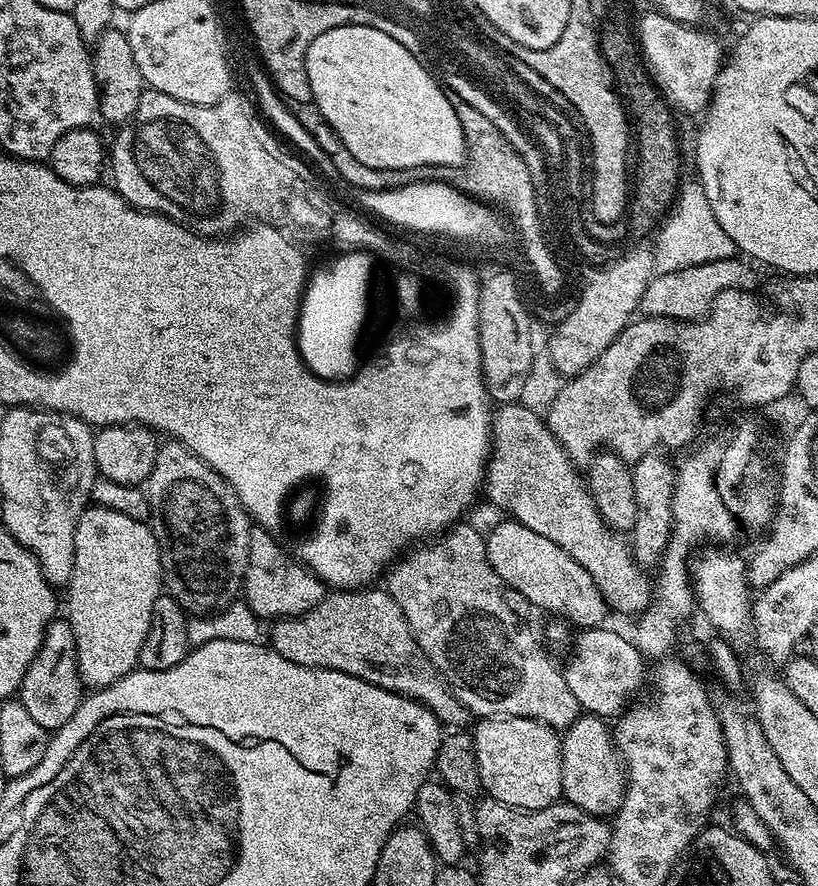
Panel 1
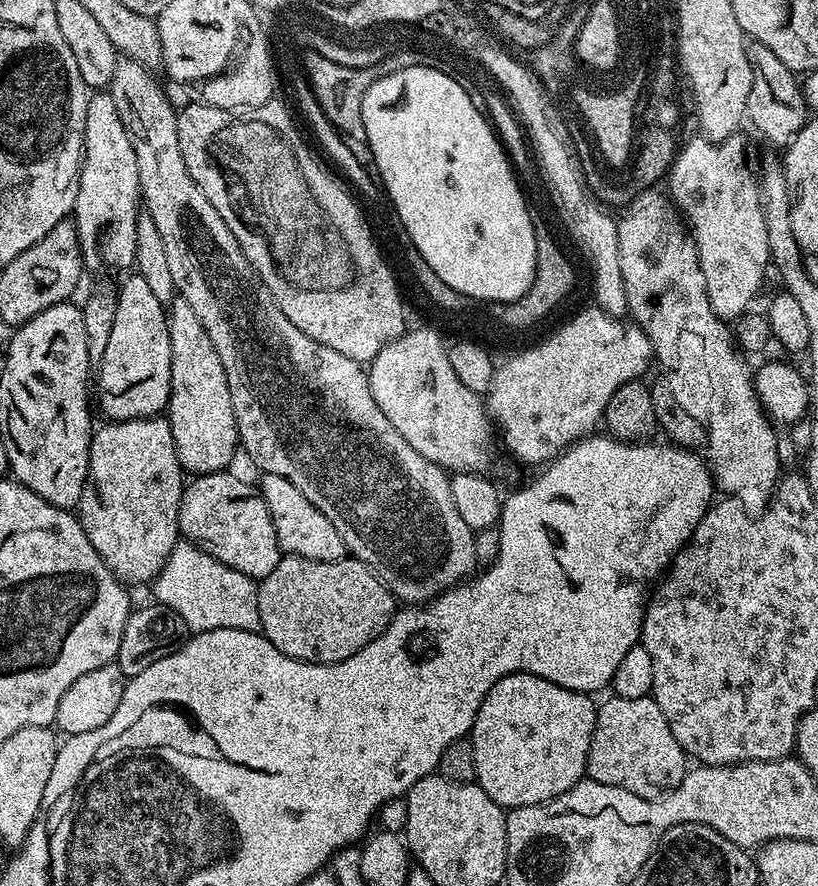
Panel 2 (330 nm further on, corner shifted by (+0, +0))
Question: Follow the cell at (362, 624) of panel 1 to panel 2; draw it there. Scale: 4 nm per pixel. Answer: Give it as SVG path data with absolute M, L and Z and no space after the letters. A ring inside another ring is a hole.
M281 555L274 570L259 581L256 593L259 631L283 656L305 660L307 664L337 664L350 658L362 650L362 646L377 640L398 611L398 601L392 591L376 577L370 566L355 558L322 562L301 556Z

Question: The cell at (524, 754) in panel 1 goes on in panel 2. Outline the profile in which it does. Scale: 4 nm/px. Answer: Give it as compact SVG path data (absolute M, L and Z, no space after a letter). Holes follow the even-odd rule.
M512 672L494 682L472 723L475 783L505 810L544 804L558 798L585 779L590 738L596 725L597 701L589 693L575 692L529 672Z

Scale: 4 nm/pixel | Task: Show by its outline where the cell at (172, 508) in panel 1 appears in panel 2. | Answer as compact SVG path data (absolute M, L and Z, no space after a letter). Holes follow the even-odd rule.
M177 298L172 301L167 313L172 355L172 394L168 398L166 419L172 428L172 437L181 469L193 477L225 471L229 467L228 463L235 458L236 452L238 456L240 435L236 429L234 406L230 402L230 386L226 378L226 370L222 370L222 358L218 358L218 350L214 342L210 342L210 334L206 334L206 326L198 322L198 314L194 314L190 302Z

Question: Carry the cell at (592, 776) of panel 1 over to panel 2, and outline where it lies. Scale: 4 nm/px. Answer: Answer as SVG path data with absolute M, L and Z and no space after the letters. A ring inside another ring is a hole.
M612 694L609 697L609 700L605 704L601 703L596 710L596 725L588 751L587 779L602 782L606 786L630 790L630 794L638 794L638 798L661 799L682 782L686 771L686 753L682 746L678 746L678 738L674 738L674 730L670 730L666 714L662 714L658 702L653 700L651 695L642 698L622 698Z

